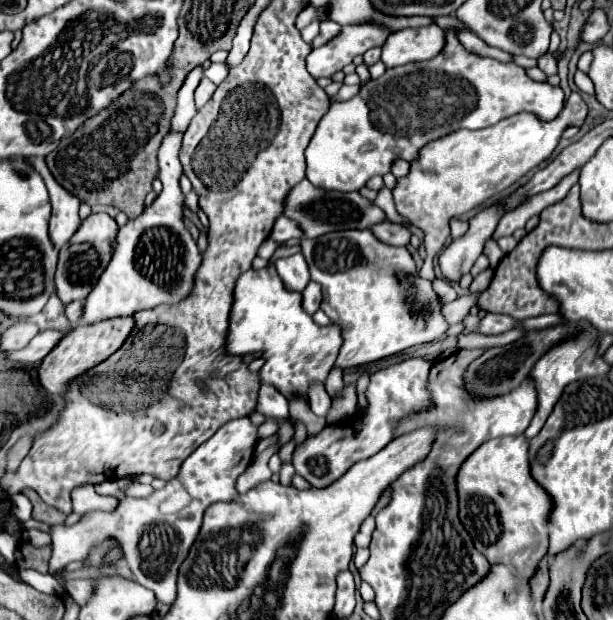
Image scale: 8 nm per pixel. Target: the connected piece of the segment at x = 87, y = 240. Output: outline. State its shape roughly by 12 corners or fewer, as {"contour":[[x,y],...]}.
{"contour":[[86,217],[60,249],[62,303],[86,299],[112,259],[116,221]]}

